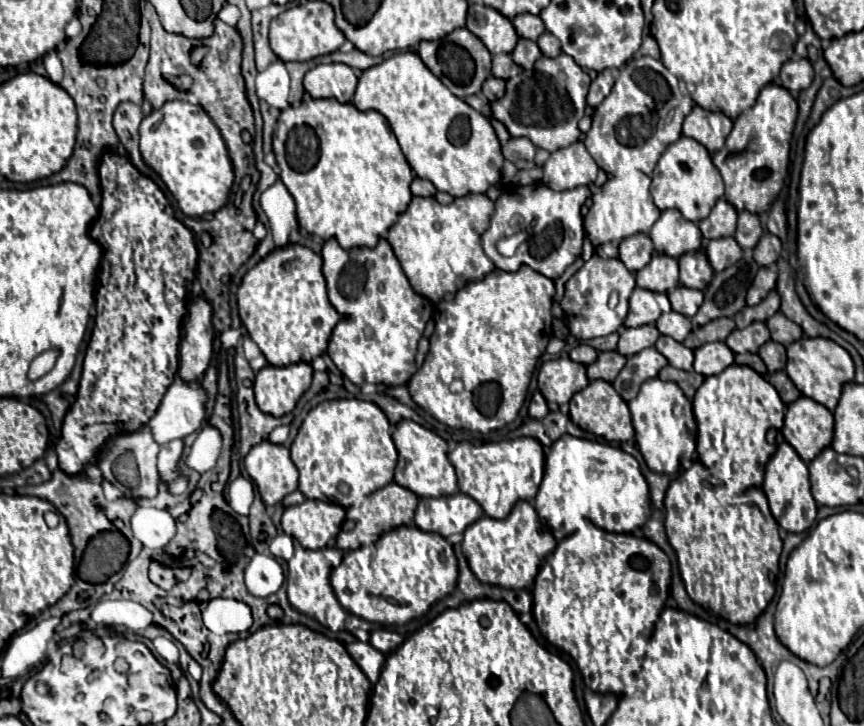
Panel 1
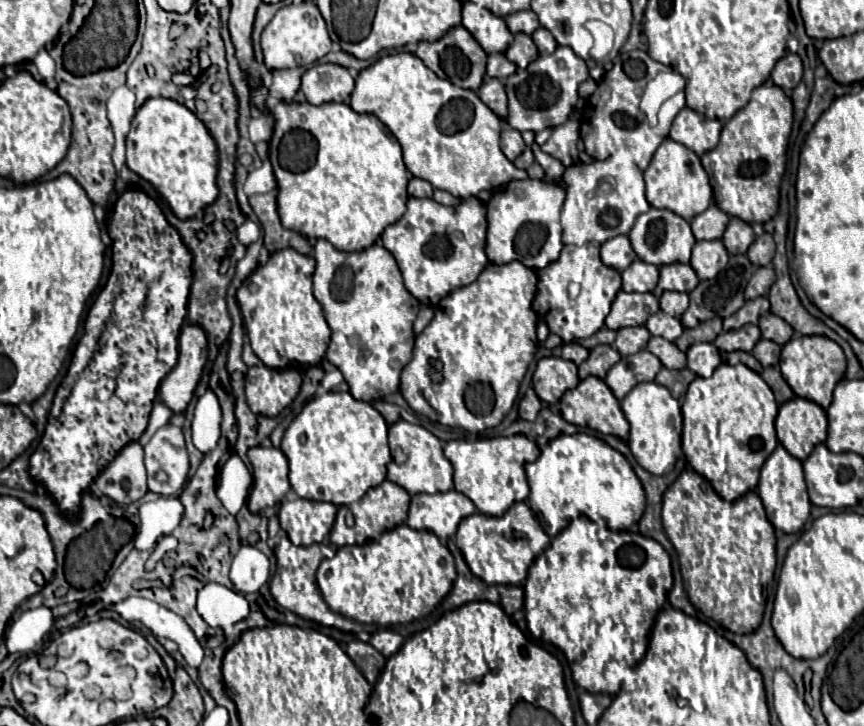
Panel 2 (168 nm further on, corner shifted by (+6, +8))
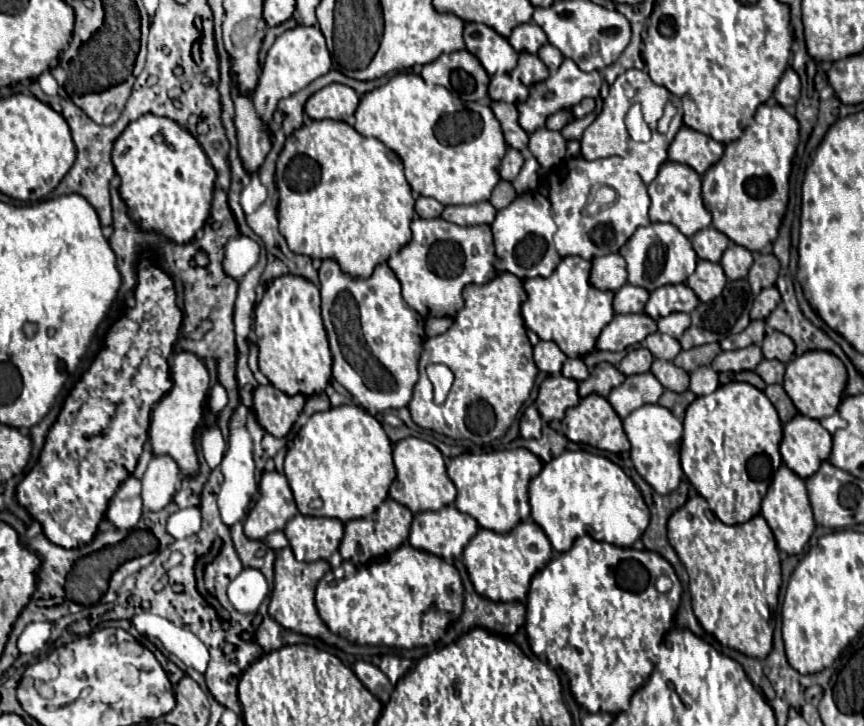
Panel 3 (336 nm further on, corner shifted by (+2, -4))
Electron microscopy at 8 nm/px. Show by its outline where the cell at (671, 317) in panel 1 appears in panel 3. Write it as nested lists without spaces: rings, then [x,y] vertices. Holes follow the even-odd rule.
[[[661,332],[649,334],[649,336],[645,338],[645,346],[651,350],[651,354],[653,354],[655,358],[663,358],[663,360],[673,360],[673,358],[681,352],[679,340],[675,340],[673,336],[661,334]]]

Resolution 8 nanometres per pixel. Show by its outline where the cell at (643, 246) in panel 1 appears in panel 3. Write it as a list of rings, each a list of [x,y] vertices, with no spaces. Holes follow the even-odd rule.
[[[607,254],[591,260],[591,284],[601,290],[619,290],[627,282],[627,264],[619,254]]]

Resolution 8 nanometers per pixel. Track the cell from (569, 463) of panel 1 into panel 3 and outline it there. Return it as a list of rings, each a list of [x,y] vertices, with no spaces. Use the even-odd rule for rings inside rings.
[[[567,450],[561,456],[547,462],[543,466],[543,470],[539,472],[539,476],[535,476],[531,480],[529,504],[531,504],[533,522],[537,522],[543,528],[543,532],[551,540],[551,546],[557,552],[569,550],[573,540],[579,534],[589,534],[591,538],[595,538],[599,542],[609,542],[609,544],[623,546],[623,548],[633,546],[633,542],[637,538],[641,538],[641,534],[645,532],[645,528],[649,524],[649,508],[643,502],[643,496],[637,490],[637,486],[633,484],[633,480],[609,458],[585,452],[585,450],[577,450],[577,452]]]

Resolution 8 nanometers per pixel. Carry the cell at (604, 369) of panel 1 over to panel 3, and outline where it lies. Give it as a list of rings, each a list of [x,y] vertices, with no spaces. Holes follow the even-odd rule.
[[[601,362],[593,368],[591,376],[583,382],[579,382],[579,396],[585,398],[589,394],[599,394],[599,396],[609,396],[609,392],[619,386],[625,380],[625,376],[609,362]]]

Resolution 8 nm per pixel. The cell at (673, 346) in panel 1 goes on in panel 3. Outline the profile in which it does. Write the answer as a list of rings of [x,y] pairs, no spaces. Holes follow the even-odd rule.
[[[653,360],[651,372],[667,390],[685,392],[689,388],[689,374],[669,360]]]

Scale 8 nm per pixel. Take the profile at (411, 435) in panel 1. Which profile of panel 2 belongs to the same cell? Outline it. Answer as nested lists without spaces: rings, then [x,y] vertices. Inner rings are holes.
[[[405,420],[389,426],[389,448],[391,448],[391,464],[387,466],[387,478],[401,488],[413,494],[435,494],[453,490],[453,466],[443,454],[443,446],[437,436],[417,424],[409,424]]]

